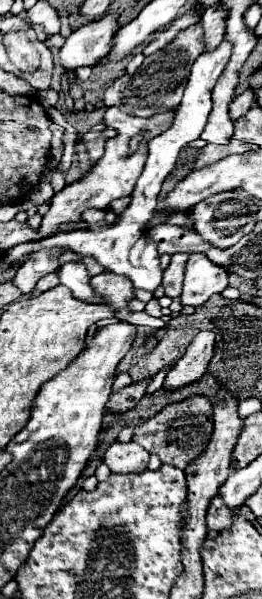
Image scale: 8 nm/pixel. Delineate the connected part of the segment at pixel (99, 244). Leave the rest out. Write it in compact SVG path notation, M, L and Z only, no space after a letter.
M222 41L220 47L216 47L212 51L204 51L196 59L192 73L190 73L190 79L188 79L188 85L186 85L186 91L184 91L184 99L178 105L178 109L174 111L174 121L172 121L168 131L164 131L162 135L154 137L148 143L146 167L144 167L144 171L142 171L142 175L140 175L140 179L130 195L130 205L126 207L126 211L122 215L118 215L118 221L112 227L102 229L102 231L80 229L80 231L54 235L50 239L40 241L42 243L40 249L66 247L82 257L94 257L106 271L114 271L114 263L120 263L120 273L124 277L128 277L134 283L134 287L140 287L140 289L154 291L162 283L160 253L156 249L156 243L148 237L148 229L150 229L148 223L156 215L156 205L158 205L158 195L160 195L162 183L174 171L180 149L184 145L188 145L190 141L198 139L208 123L208 115L212 111L212 89L214 89L218 77L222 75L226 63L230 61L230 55L232 55L232 43Z

